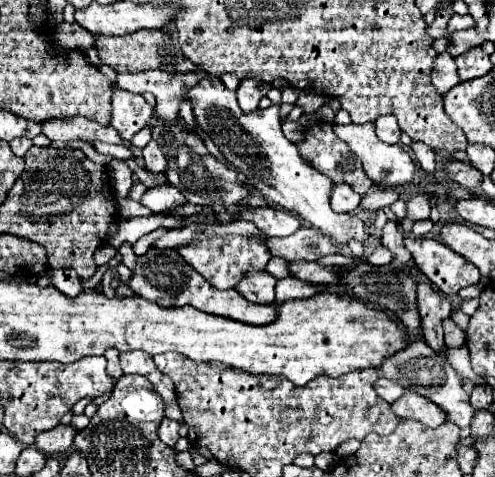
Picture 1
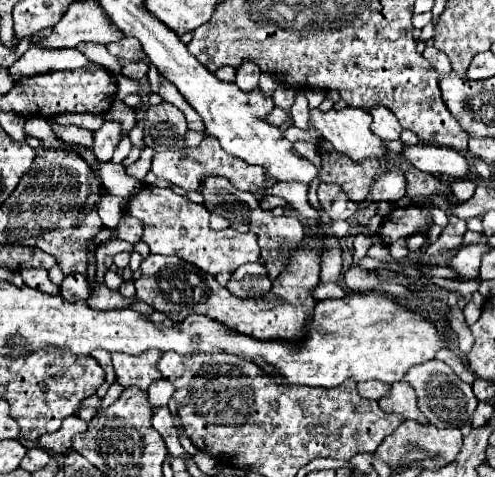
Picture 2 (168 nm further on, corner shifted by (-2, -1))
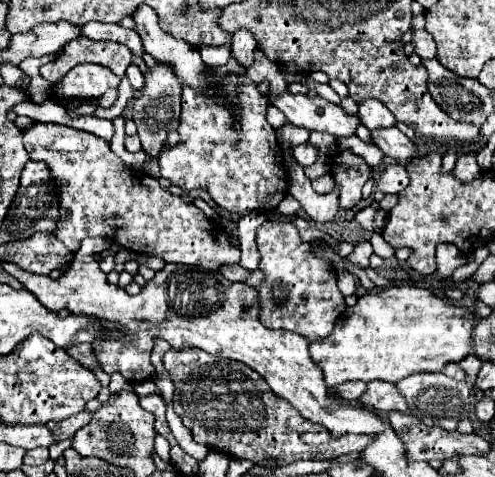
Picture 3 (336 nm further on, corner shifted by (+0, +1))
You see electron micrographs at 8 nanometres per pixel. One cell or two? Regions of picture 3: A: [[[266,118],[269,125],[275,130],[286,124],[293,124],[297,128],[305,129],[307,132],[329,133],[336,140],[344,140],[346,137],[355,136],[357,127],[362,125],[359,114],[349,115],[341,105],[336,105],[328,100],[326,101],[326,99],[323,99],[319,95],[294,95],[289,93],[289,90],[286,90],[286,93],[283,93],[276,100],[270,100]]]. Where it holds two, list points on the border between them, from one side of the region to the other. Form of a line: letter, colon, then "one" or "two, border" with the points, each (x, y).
A: two, border (270, 104), (276, 106), (290, 123)

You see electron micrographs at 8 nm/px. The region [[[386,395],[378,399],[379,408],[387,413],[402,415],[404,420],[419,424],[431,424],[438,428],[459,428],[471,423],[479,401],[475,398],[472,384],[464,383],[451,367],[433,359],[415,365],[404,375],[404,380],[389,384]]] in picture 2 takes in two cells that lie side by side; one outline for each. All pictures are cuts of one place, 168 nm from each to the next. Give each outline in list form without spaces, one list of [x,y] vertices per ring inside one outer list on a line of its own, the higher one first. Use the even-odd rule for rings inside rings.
[[[433,359],[415,365],[404,375],[404,380],[415,390],[419,410],[427,417],[428,424],[438,428],[459,428],[471,423],[479,403],[475,398],[472,384],[464,383],[443,361]]]
[[[405,380],[389,384],[386,395],[378,399],[379,408],[387,413],[402,415],[404,420],[412,420],[419,424],[428,424],[427,417],[419,410],[416,392]]]

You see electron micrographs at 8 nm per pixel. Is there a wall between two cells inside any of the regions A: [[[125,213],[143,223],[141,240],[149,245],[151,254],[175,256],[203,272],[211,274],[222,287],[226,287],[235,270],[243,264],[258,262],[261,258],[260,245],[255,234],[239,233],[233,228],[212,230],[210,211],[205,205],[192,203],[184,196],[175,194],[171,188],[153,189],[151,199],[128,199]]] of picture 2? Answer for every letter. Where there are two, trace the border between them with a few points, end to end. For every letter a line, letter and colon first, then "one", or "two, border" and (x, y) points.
A: one

